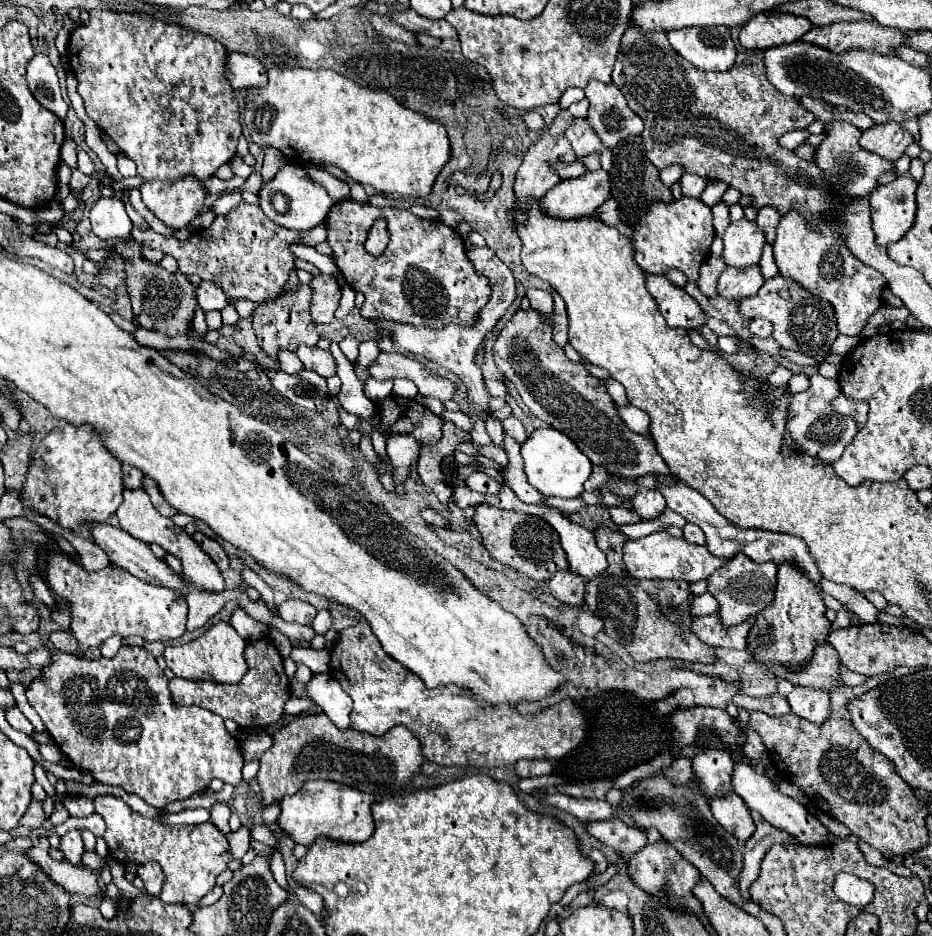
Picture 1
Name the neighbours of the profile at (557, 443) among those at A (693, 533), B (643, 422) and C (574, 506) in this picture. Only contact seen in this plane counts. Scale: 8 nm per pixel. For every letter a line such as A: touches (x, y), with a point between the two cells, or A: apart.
A: apart
B: apart
C: touches (562, 497)

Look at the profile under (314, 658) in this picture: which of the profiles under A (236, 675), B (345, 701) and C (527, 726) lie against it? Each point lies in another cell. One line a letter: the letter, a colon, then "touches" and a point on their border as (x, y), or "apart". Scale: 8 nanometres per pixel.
A: apart
B: touches (321, 673)
C: touches (329, 659)

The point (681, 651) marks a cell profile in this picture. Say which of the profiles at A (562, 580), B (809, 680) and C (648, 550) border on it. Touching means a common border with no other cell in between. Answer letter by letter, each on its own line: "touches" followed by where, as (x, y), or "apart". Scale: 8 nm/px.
A: touches (584, 593)
B: apart
C: touches (645, 579)

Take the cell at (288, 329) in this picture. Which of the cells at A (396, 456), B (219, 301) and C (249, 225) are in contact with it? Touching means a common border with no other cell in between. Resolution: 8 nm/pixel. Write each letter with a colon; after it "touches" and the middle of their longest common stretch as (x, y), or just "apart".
A: apart
B: apart
C: touches (273, 300)

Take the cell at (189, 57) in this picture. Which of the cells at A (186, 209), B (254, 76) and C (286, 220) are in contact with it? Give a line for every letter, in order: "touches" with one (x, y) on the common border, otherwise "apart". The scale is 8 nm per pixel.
A: touches (174, 180)
B: touches (224, 73)
C: apart

